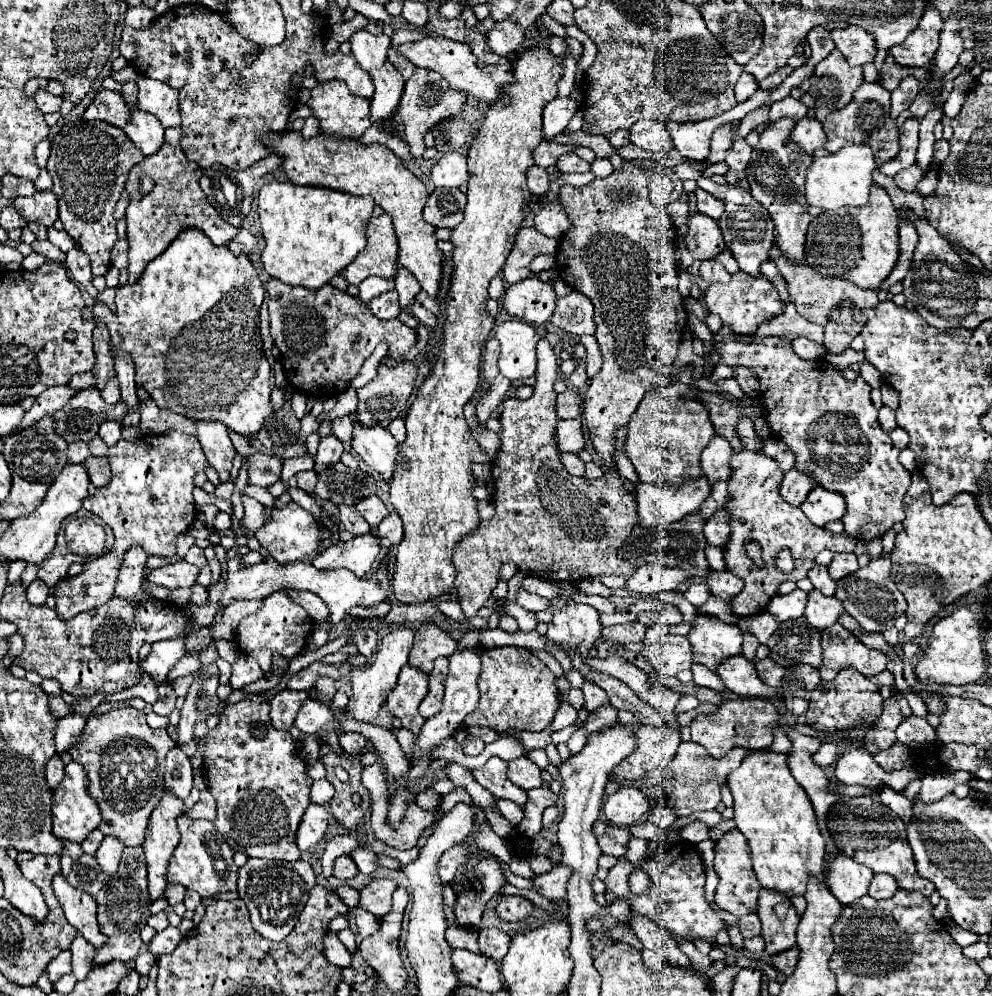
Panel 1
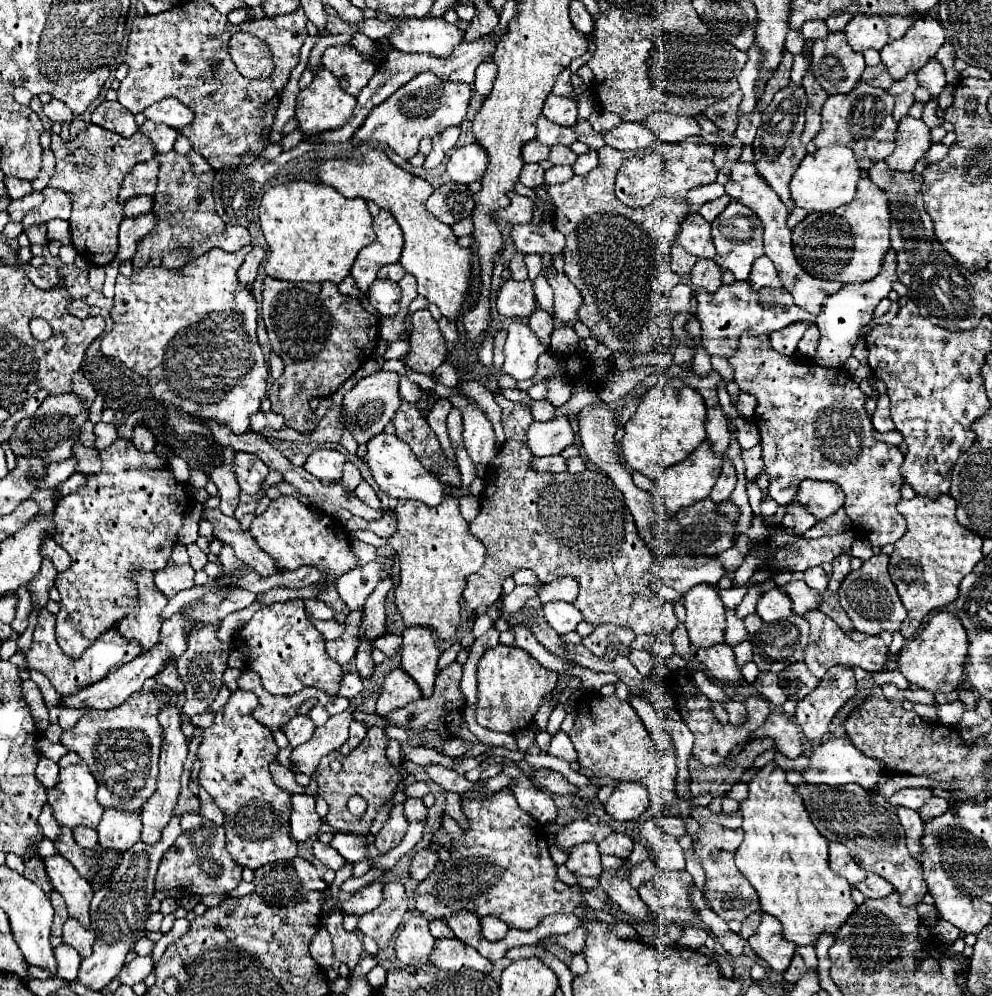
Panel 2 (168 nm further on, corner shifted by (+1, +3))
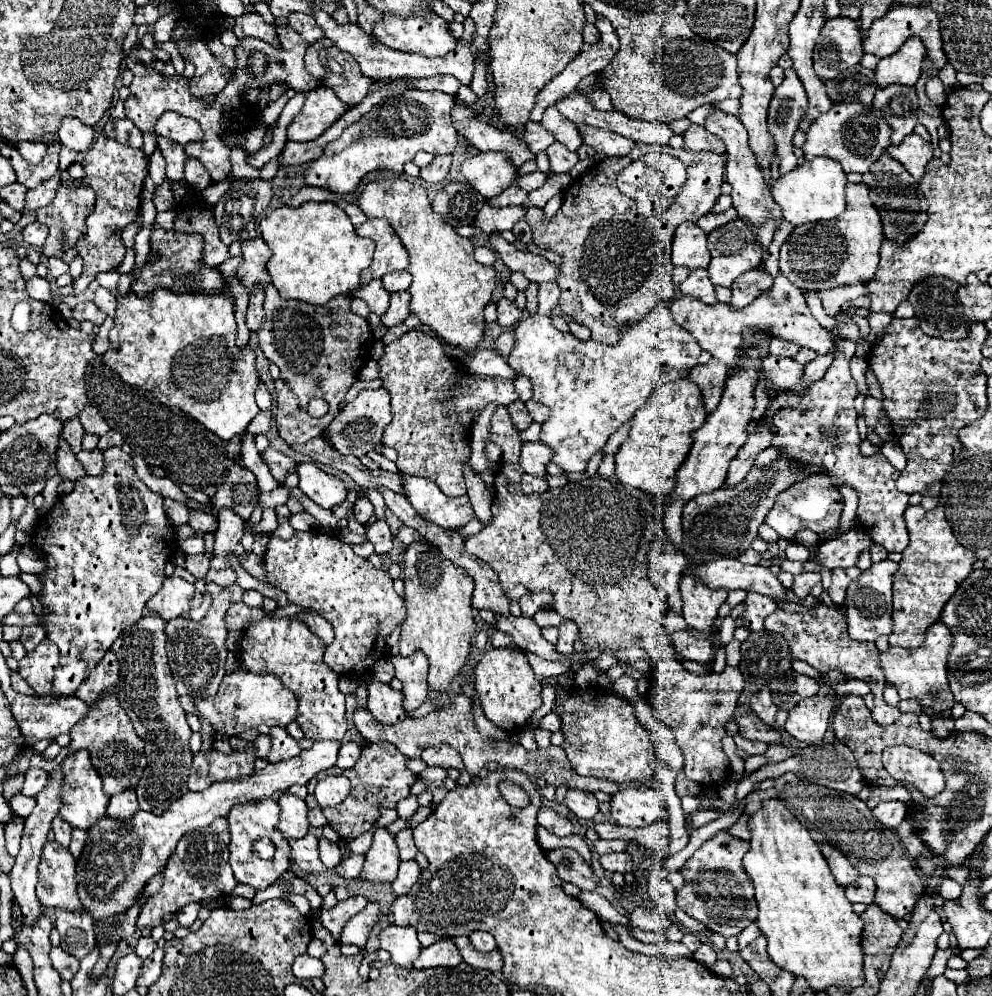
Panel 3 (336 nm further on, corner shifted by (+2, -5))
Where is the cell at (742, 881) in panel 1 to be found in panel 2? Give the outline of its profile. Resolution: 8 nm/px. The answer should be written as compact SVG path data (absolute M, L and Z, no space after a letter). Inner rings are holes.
M705 823L699 829L699 835L695 837L695 851L703 863L705 875L707 875L707 897L713 907L713 911L725 919L725 921L743 921L747 915L753 911L759 911L759 897L755 889L749 885L749 881L743 877L743 873L737 869L733 855L737 847L743 841L743 831L741 829L727 829L719 823Z

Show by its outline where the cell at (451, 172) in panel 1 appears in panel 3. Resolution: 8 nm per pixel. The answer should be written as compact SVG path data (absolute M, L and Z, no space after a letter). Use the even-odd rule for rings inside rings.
M490 151L466 159L460 173L478 193L484 197L496 197L516 181L518 167L514 167L508 153Z

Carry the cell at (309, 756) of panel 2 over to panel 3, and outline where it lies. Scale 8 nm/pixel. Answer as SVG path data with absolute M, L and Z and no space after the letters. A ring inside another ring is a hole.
M316 741L312 749L302 751L300 755L286 759L282 763L268 763L264 769L254 771L250 777L216 781L206 791L200 793L188 791L160 815L142 809L134 813L130 821L114 821L112 817L102 815L98 819L98 825L92 825L88 829L86 845L76 863L78 895L84 909L94 919L100 947L100 961L94 965L92 977L102 977L108 961L118 949L118 943L112 941L112 933L118 927L118 917L124 915L124 909L130 909L130 905L138 901L146 883L166 867L184 833L190 833L198 827L208 827L218 817L228 817L230 809L238 803L264 801L272 797L274 791L286 791L296 783L306 785L314 775L326 771L336 763L338 747L340 743L336 741Z

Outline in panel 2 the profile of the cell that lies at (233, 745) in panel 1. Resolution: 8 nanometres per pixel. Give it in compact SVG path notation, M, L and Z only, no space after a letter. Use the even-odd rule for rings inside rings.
M237 689L225 707L215 713L213 725L203 731L197 751L201 761L199 783L215 797L225 815L227 851L235 863L251 869L297 855L297 841L291 837L289 827L291 793L281 789L269 771L269 765L277 761L279 745L273 733L251 717L255 705L259 705L259 699L251 691Z

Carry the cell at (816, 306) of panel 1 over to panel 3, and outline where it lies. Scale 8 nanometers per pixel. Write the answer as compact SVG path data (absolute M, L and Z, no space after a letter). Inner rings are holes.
M714 111L706 117L706 123L704 127L718 135L724 143L726 143L726 149L728 149L728 165L726 165L726 173L728 173L728 183L732 185L732 205L734 209L738 211L738 217L744 219L744 221L752 221L756 225L764 223L766 219L774 219L776 223L782 223L782 211L778 209L778 205L774 203L772 199L772 193L770 189L766 187L764 179L762 179L762 173L756 165L756 159L754 159L754 153L748 145L748 133L744 129L744 125L738 121L738 117L734 115L728 115L724 111Z

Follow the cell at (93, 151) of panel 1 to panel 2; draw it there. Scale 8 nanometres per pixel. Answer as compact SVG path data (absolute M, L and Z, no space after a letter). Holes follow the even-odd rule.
M89 125L69 141L61 135L53 135L51 149L55 153L57 165L49 185L67 191L67 195L71 195L73 199L73 209L69 217L73 247L87 265L103 267L111 263L117 253L117 231L123 219L123 205L117 201L117 197L123 177L131 171L135 163L153 159L155 147L141 133L135 133L133 137L123 137L103 127Z

